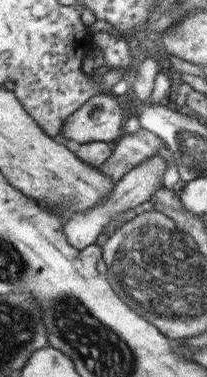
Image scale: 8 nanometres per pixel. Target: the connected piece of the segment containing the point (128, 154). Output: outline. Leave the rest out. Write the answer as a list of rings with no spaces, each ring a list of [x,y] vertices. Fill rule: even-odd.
[[[143,129],[131,135],[123,133],[115,142],[111,158],[100,166],[100,171],[116,183],[132,168],[152,158],[164,141],[150,130]]]

